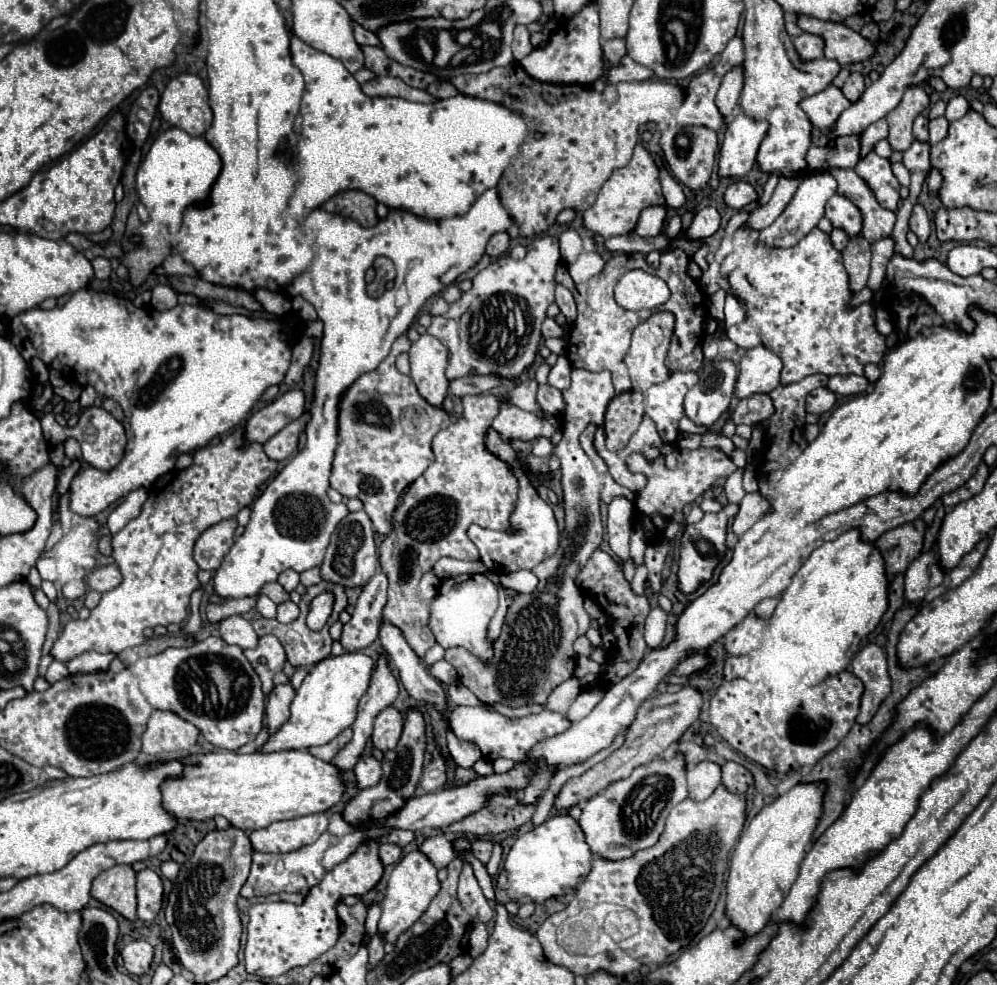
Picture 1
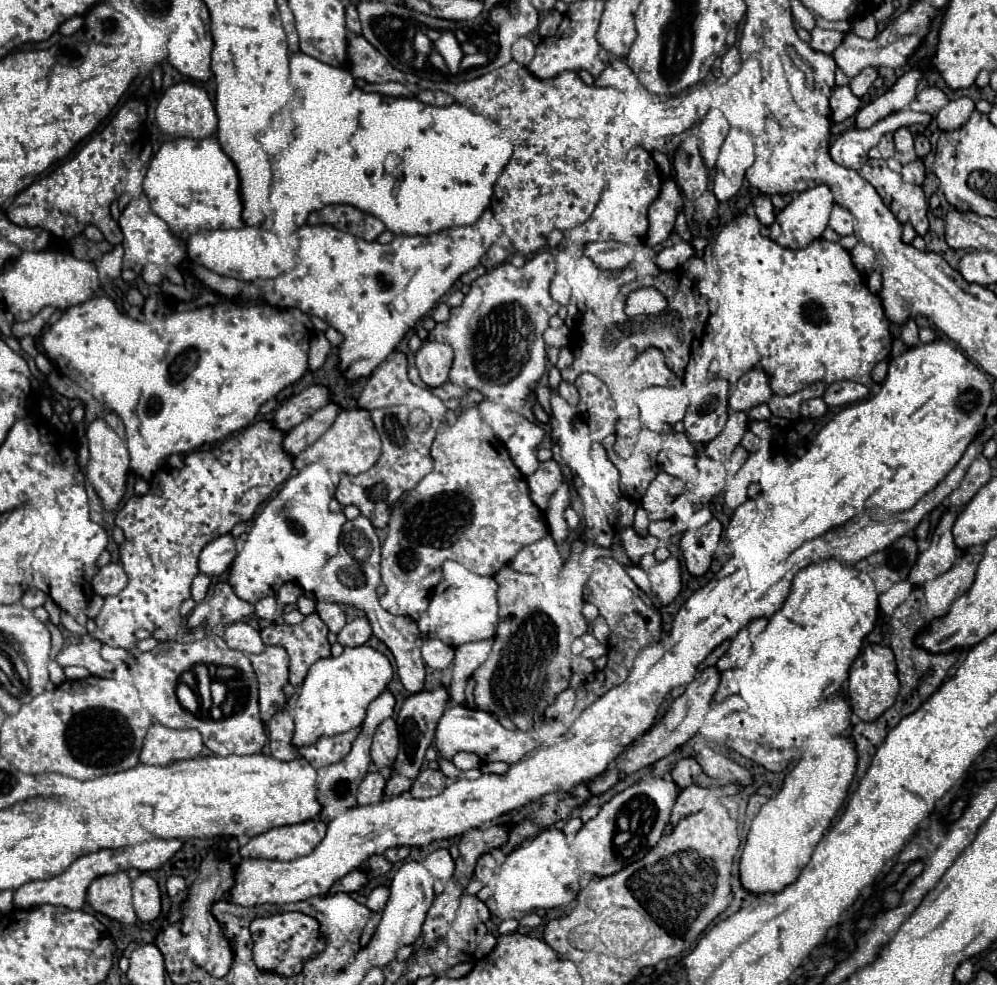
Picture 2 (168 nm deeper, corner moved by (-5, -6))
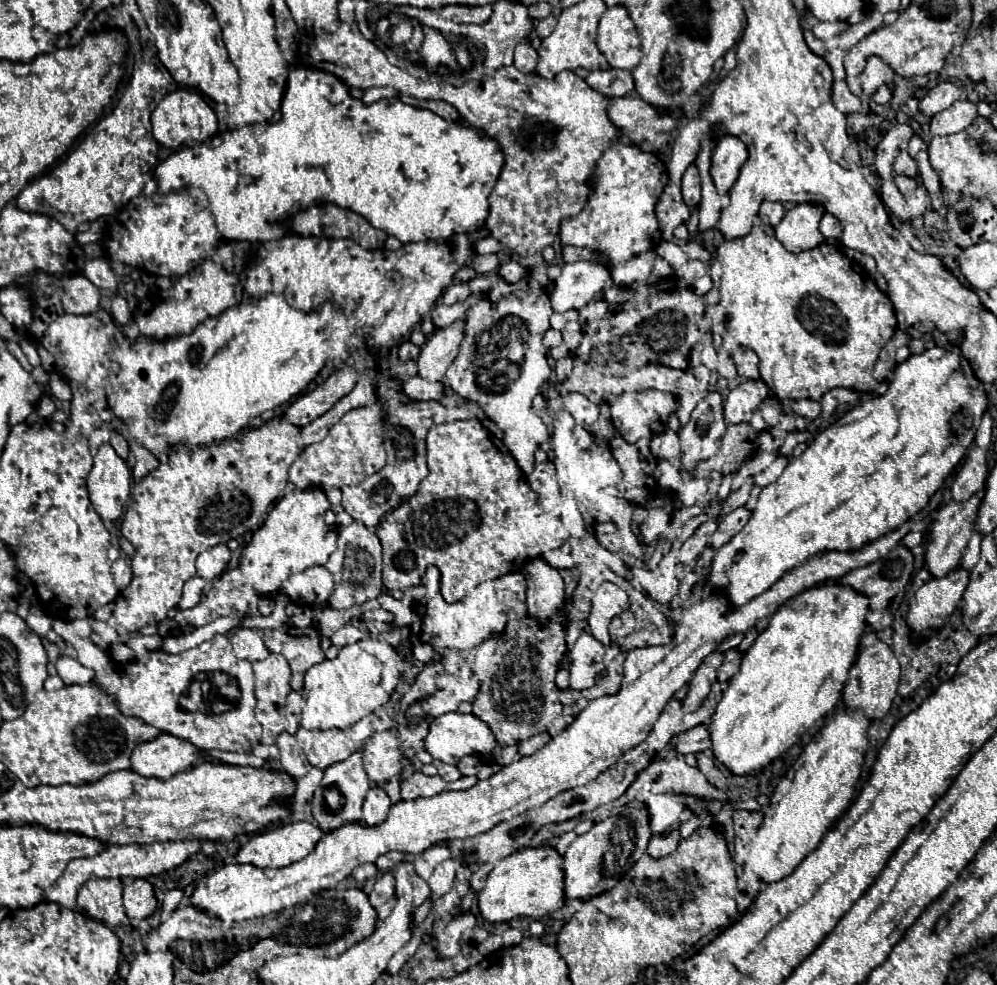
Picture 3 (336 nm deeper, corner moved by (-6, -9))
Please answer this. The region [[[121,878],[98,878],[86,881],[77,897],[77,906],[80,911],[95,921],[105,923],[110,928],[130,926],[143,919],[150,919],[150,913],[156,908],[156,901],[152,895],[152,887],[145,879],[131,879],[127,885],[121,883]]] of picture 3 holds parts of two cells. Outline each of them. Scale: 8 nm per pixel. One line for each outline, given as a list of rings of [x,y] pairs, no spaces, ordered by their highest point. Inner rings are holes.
[[[98,878],[86,881],[78,893],[78,909],[110,928],[132,925],[133,921],[126,916],[123,907],[123,883],[120,879]]]
[[[131,879],[123,885],[123,907],[126,916],[134,923],[143,919],[150,919],[150,913],[156,908],[156,901],[152,895],[152,887],[145,879]]]

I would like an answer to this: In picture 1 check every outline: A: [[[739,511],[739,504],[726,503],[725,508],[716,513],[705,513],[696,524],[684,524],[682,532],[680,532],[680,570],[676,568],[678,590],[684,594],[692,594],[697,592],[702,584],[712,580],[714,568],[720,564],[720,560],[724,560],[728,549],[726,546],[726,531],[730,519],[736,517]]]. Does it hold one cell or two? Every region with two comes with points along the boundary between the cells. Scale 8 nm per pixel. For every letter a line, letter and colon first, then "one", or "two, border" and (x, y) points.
A: one

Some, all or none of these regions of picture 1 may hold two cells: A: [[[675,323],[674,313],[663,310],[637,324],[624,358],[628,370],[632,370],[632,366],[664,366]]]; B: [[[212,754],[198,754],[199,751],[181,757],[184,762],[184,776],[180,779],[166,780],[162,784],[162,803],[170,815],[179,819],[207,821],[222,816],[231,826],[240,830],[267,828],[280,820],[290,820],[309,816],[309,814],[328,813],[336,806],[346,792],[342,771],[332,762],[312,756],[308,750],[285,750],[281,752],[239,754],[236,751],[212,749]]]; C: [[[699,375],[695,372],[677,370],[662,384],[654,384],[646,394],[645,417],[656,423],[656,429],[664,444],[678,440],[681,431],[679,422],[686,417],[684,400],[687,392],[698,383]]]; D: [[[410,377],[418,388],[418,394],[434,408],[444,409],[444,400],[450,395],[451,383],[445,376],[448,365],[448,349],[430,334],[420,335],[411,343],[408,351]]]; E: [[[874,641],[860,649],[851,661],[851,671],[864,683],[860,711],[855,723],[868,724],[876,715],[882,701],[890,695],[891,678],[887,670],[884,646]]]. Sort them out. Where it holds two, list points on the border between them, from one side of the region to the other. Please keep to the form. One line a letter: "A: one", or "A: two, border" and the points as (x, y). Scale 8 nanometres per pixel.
A: one
B: one
C: one
D: one
E: one

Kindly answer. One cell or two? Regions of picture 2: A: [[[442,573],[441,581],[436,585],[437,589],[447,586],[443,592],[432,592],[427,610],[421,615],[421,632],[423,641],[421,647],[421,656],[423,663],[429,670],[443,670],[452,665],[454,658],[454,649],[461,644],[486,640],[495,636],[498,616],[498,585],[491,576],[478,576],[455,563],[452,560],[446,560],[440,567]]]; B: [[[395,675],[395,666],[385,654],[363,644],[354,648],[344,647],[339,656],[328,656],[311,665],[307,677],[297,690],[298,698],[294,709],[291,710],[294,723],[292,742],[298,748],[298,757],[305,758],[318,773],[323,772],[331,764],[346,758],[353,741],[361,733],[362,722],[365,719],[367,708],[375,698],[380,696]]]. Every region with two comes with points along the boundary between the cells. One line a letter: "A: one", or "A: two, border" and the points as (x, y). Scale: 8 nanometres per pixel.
A: two, border (423, 639), (438, 638), (454, 648)
B: two, border (359, 727), (352, 727), (334, 735), (322, 735), (314, 742), (301, 745), (298, 748)

